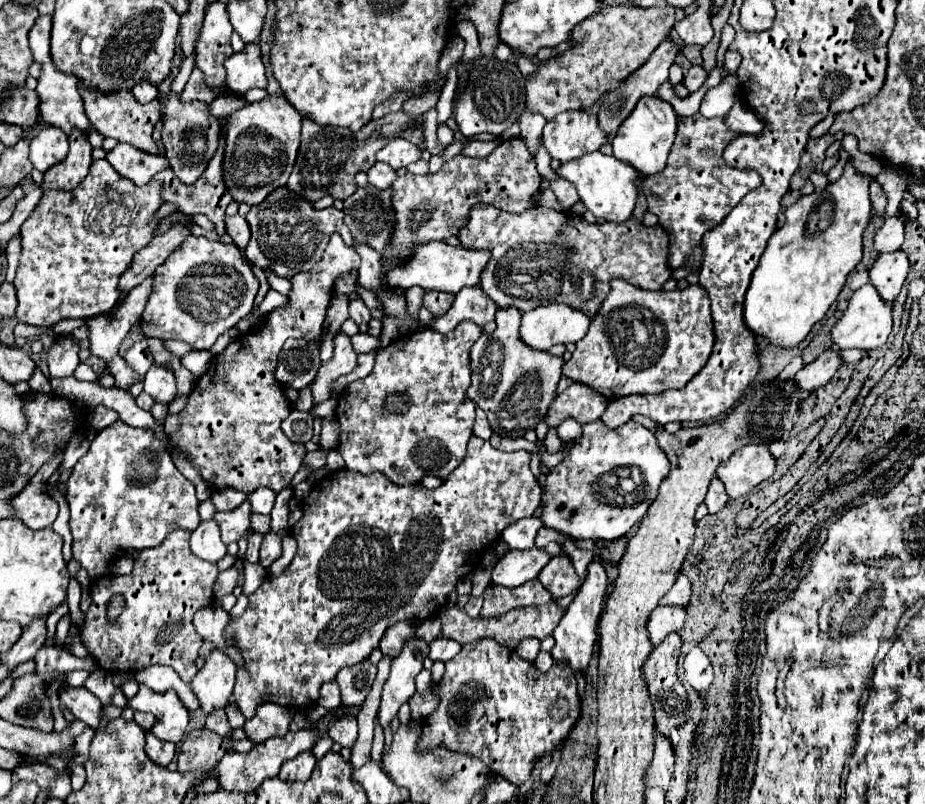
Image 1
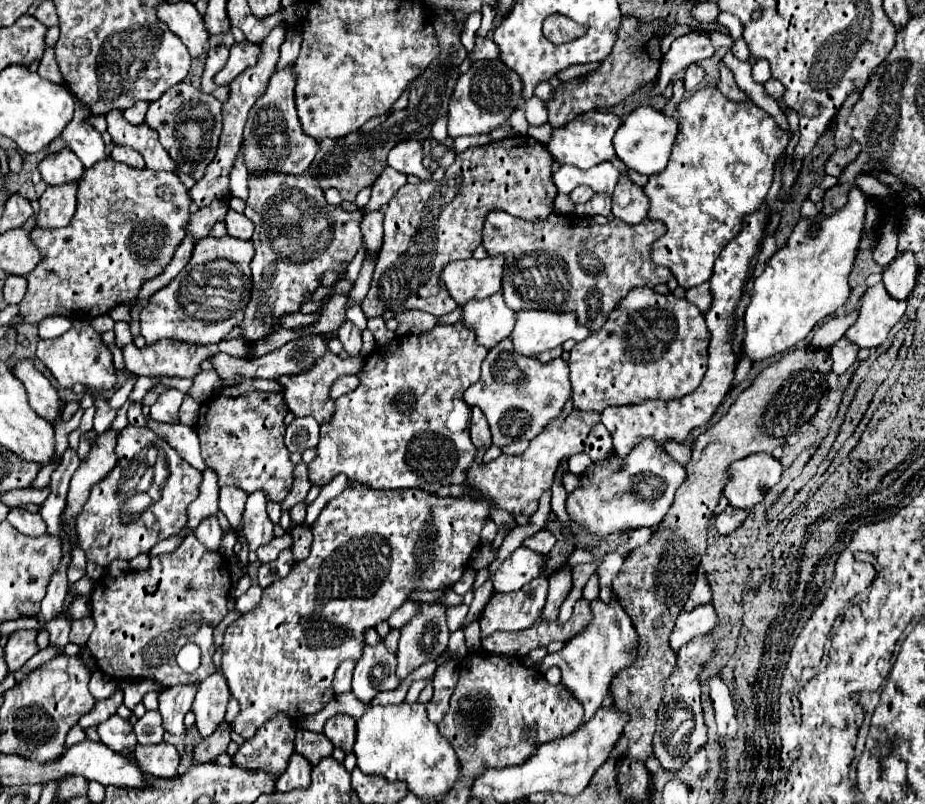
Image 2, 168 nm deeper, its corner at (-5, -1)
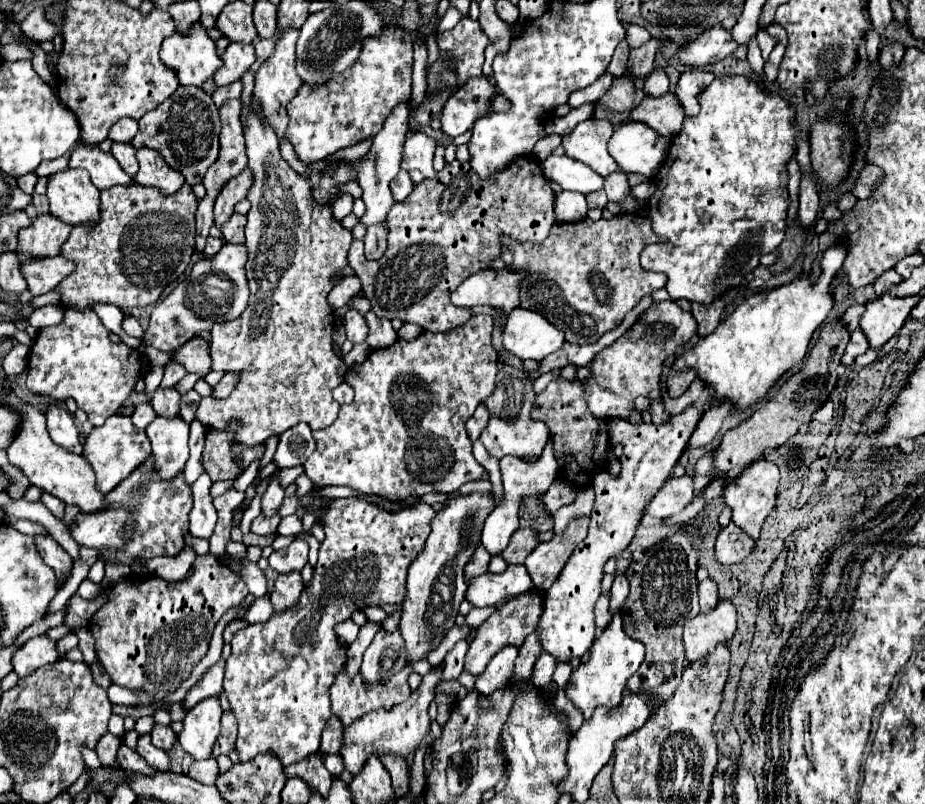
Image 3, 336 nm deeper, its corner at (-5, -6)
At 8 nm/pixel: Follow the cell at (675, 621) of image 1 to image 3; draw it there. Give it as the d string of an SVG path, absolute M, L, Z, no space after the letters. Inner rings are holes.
M720 600L718 608L708 614L698 614L686 622L682 646L688 662L700 660L716 648L718 642L726 642L736 632L736 610L730 602Z

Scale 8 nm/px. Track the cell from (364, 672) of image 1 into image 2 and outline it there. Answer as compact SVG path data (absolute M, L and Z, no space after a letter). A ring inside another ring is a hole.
M384 641L378 645L364 647L364 653L354 669L352 679L352 693L368 703L376 697L380 691L396 689L398 677L396 677L396 653L388 651Z

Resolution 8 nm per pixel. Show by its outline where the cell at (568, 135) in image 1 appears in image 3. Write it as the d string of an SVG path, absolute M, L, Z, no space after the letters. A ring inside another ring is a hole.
M586 120L570 132L570 136L562 138L562 146L566 150L566 156L584 162L594 172L608 176L618 170L616 160L608 154L606 142L614 134L614 126L608 120Z

